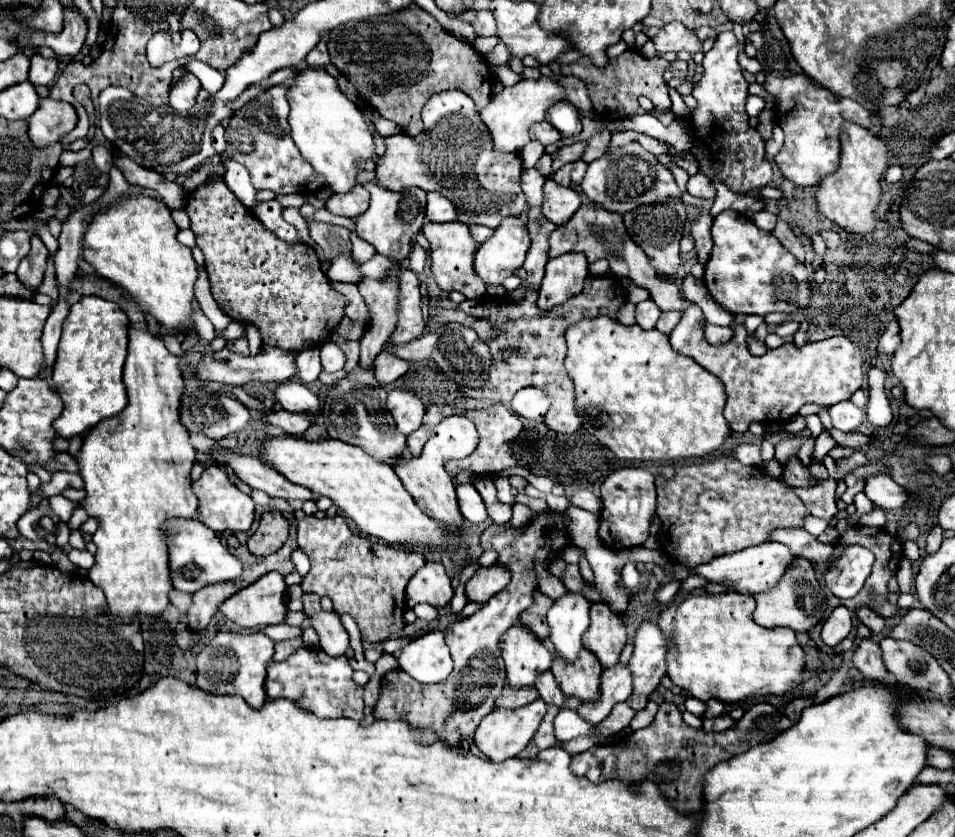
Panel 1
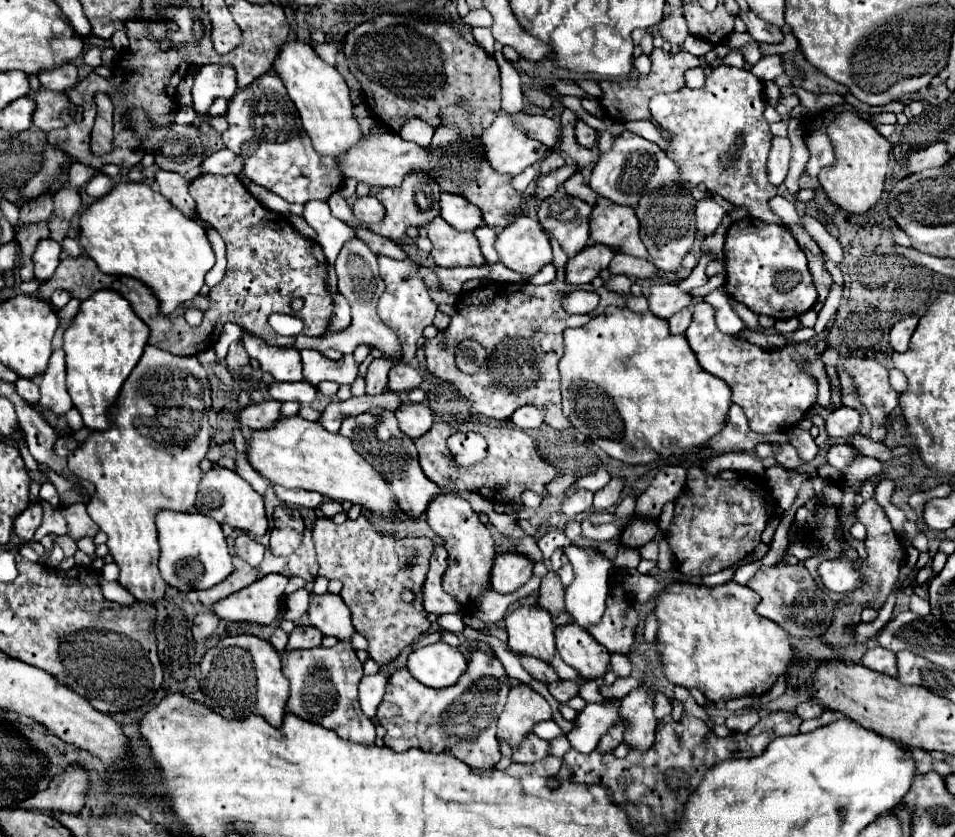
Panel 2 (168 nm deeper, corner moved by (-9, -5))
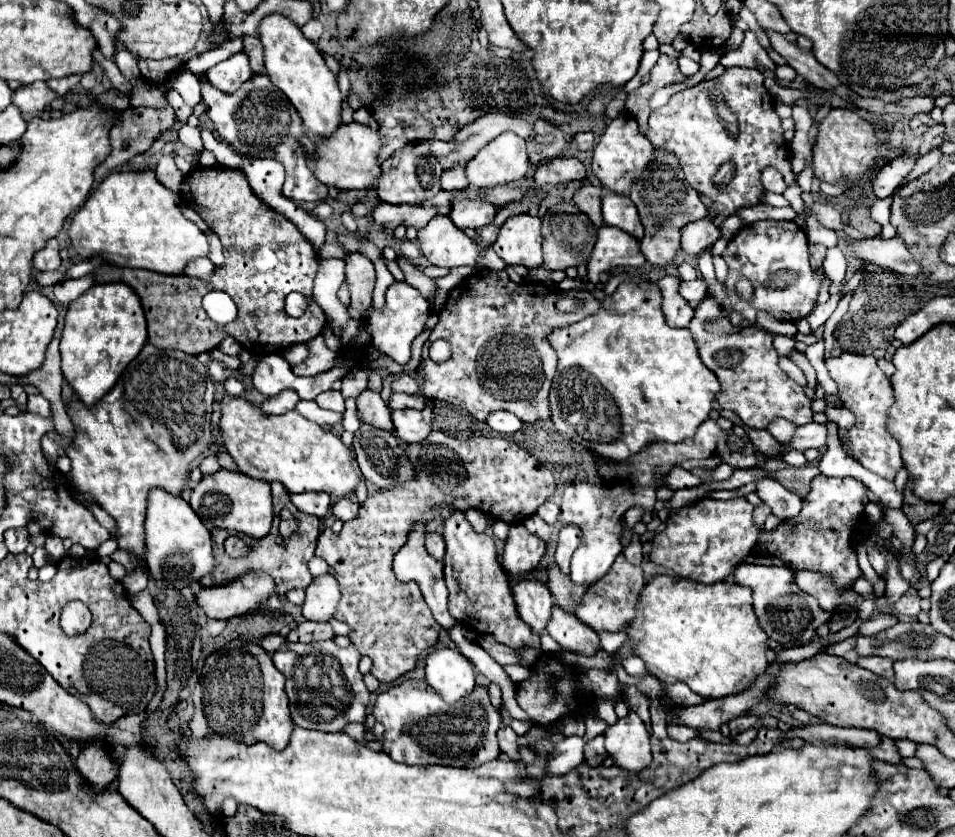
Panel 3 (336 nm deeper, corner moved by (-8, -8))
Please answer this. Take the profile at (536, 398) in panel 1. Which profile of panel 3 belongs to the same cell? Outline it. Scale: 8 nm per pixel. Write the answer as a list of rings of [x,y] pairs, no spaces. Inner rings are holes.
[[[503,410],[491,412],[487,416],[487,424],[491,426],[491,430],[503,432],[503,434],[513,434],[523,426],[523,422],[517,416],[513,416],[511,412],[503,412]]]

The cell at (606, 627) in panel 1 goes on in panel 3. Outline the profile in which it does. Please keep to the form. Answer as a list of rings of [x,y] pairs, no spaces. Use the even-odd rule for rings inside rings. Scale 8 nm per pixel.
[[[619,554],[615,564],[611,566],[611,572],[603,576],[603,580],[595,584],[595,588],[587,588],[587,592],[583,594],[583,600],[579,602],[579,608],[575,608],[575,616],[587,626],[591,626],[595,632],[603,632],[603,630],[619,632],[627,626],[629,620],[633,620],[635,604],[643,586],[645,586],[645,580],[643,580],[641,566],[629,564],[625,556]]]

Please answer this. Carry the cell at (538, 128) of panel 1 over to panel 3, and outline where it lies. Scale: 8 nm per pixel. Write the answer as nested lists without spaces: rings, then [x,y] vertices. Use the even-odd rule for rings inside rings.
[[[491,112],[477,118],[471,124],[465,124],[455,136],[453,142],[429,140],[431,152],[441,162],[443,170],[451,170],[453,166],[465,166],[487,142],[491,142],[501,132],[511,130],[521,138],[529,138],[533,134],[533,126],[519,116],[511,116],[505,112]]]

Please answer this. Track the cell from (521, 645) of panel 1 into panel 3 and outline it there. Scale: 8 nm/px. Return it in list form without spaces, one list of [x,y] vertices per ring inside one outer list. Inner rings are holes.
[[[533,576],[521,578],[513,586],[513,596],[515,596],[521,620],[527,622],[533,632],[541,634],[547,626],[547,620],[553,608],[553,596],[547,588],[547,582]]]

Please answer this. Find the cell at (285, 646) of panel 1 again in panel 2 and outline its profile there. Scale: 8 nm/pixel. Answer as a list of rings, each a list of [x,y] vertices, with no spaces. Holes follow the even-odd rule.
[[[300,623],[300,625],[296,625],[296,629],[290,633],[290,639],[288,639],[288,647],[286,647],[286,651],[318,647],[320,641],[322,641],[322,637],[324,637],[324,635],[322,635],[316,627],[306,625],[306,623]]]

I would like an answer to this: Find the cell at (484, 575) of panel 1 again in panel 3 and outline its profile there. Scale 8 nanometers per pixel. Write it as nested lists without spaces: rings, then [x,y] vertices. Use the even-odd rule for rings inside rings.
[[[513,524],[509,536],[505,540],[505,554],[503,554],[503,568],[513,574],[521,576],[531,572],[545,554],[545,542],[531,534],[523,524]]]

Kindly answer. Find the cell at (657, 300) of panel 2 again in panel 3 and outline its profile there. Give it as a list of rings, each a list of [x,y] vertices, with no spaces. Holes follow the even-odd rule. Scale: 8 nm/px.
[[[697,278],[693,282],[681,282],[679,292],[687,302],[701,302],[707,296],[707,288],[709,288],[707,280]]]

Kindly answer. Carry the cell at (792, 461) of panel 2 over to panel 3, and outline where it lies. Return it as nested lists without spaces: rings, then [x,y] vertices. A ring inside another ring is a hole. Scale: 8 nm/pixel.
[[[743,426],[747,432],[747,438],[751,440],[753,446],[757,446],[761,452],[775,452],[779,450],[779,442],[767,432],[767,430],[757,430],[757,428],[747,428]]]

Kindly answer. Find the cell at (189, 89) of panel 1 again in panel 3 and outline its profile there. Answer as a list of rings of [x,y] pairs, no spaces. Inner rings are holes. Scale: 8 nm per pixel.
[[[245,52],[233,54],[231,58],[227,58],[227,60],[223,60],[217,66],[207,70],[209,82],[223,92],[235,92],[251,76],[253,76],[253,70],[249,66]]]

